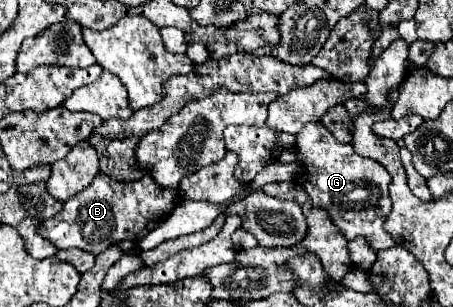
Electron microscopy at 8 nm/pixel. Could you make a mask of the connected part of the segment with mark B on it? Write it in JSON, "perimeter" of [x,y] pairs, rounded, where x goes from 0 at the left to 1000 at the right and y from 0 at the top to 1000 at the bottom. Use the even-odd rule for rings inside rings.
{"perimeter":[[[219,564],[192,616],[143,655],[139,681],[121,707],[95,720],[82,739],[82,752],[117,805],[126,805],[126,759],[135,759],[135,805],[139,805],[139,759],[143,759],[143,811],[170,805],[214,831],[249,792],[311,785],[342,739],[342,720],[353,713],[358,726],[355,717],[369,704],[366,697],[380,694],[391,668],[391,632],[386,619],[349,606],[333,570],[320,570],[307,590],[276,596],[254,590],[232,564]]]}

